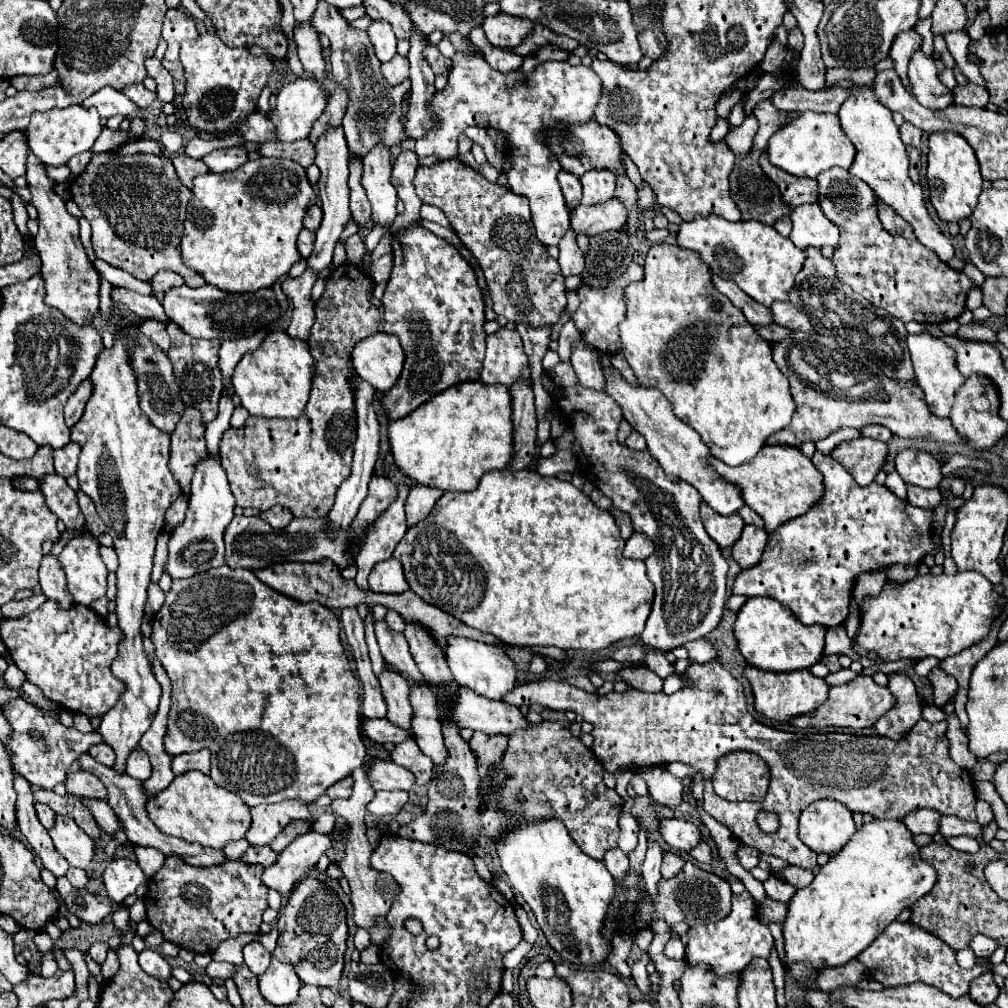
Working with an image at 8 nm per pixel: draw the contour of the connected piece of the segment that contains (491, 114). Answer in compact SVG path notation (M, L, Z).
M456 53L452 57L452 69L448 73L448 83L442 91L436 91L434 97L430 99L428 107L432 117L436 119L438 127L426 131L420 139L416 139L416 153L420 157L426 155L438 155L440 159L452 159L458 155L458 135L466 129L466 127L494 127L498 131L504 131L510 137L510 149L506 151L508 161L512 163L512 169L506 173L508 177L508 185L514 193L524 195L530 199L530 209L532 209L532 221L536 227L536 237L538 241L548 247L548 245L558 245L558 241L564 237L564 233L570 227L570 215L566 211L566 201L562 197L560 185L556 175L560 173L560 163L556 161L556 157L550 153L550 149L546 147L546 143L542 141L542 137L538 135L542 127L546 125L554 125L558 121L564 123L586 123L588 119L592 119L594 115L594 107L600 99L600 91L602 91L602 83L598 79L598 75L584 65L570 65L570 63L558 63L558 61L546 61L540 67L536 67L528 79L524 79L522 71L510 71L510 73L500 73L494 71L484 57L480 55L468 55L468 53Z

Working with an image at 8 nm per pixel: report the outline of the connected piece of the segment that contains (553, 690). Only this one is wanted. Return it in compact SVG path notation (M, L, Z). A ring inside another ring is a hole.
M712 659L710 663L698 665L692 663L688 667L688 677L692 679L692 687L682 687L674 695L662 695L662 693L642 693L636 689L628 689L626 693L616 693L610 691L604 697L586 693L582 689L576 689L568 685L566 681L556 681L556 679L538 679L538 681L528 681L528 683L516 683L516 691L510 691L504 695L504 703L512 703L516 707L520 705L542 705L554 711L574 711L584 717L584 721L594 725L592 737L592 753L596 759L602 763L602 767L608 773L614 773L616 769L640 769L640 767L656 767L656 765L670 765L670 761L682 761L692 767L696 767L706 781L704 787L704 811L712 815L718 823L726 825L738 841L742 841L748 847L758 849L760 853L766 855L776 855L780 859L786 859L790 865L798 865L802 869L814 869L816 867L816 853L804 845L798 837L798 817L804 807L818 799L836 799L844 803L852 813L870 813L872 817L878 819L904 819L908 813L928 807L936 809L942 815L954 815L964 821L976 819L974 813L974 803L976 803L976 793L974 793L974 781L964 769L958 767L952 757L948 755L948 737L946 737L946 721L940 723L928 723L920 719L914 729L906 735L904 741L892 741L886 737L878 735L846 735L846 733L786 733L786 731L776 731L772 727L766 727L758 723L746 709L746 697L742 691L742 685L716 661ZM732 751L750 751L758 753L770 767L772 781L768 787L768 795L764 801L752 803L730 803L730 801L720 801L720 797L712 789L712 773L716 767L718 757L728 755ZM758 809L770 811L778 815L778 829L774 833L762 833L762 829L756 823Z

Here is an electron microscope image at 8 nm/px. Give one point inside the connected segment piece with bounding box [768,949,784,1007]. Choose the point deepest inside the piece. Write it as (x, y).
(774, 963)

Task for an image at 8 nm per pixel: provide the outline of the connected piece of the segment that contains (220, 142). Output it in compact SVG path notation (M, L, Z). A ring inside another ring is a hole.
M192 137L186 147L184 147L184 153L188 157L194 157L194 159L202 159L208 151L214 151L214 149L220 149L220 147L236 147L236 145L244 145L246 141L242 137L228 137L228 139L214 139L214 141L208 141L208 139L200 139L200 137Z

